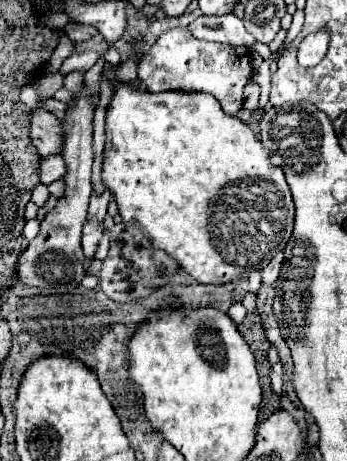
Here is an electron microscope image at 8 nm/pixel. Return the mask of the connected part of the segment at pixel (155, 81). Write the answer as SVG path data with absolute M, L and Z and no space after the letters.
M173 28L163 32L139 64L139 78L149 92L207 92L217 98L225 114L233 116L243 106L243 88L251 76L253 68L249 62L249 50L231 44L197 40L187 28Z

